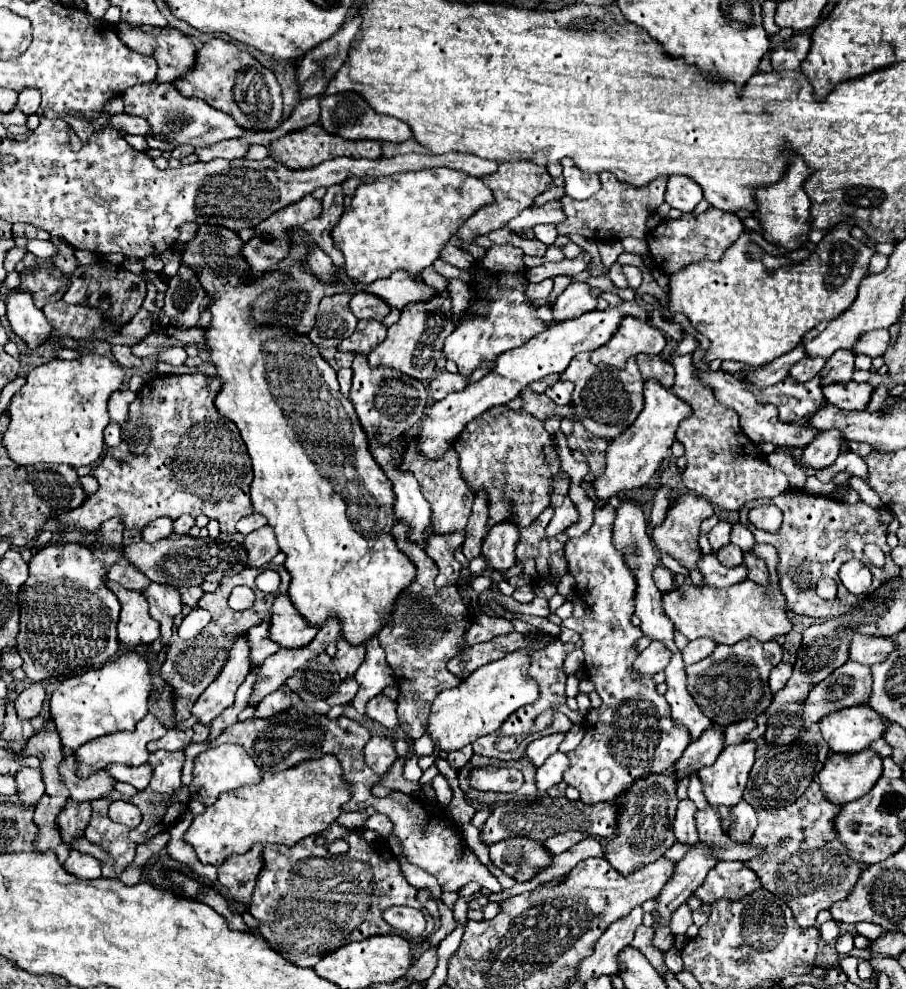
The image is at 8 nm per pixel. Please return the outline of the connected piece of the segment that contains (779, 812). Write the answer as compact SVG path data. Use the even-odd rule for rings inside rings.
M814 781L792 805L756 811L758 827L750 843L766 847L766 853L746 861L746 865L758 875L766 891L790 905L794 919L802 927L814 927L818 911L846 899L862 873L862 865L848 857L846 847L836 837L832 821L838 811L840 807L826 801Z

